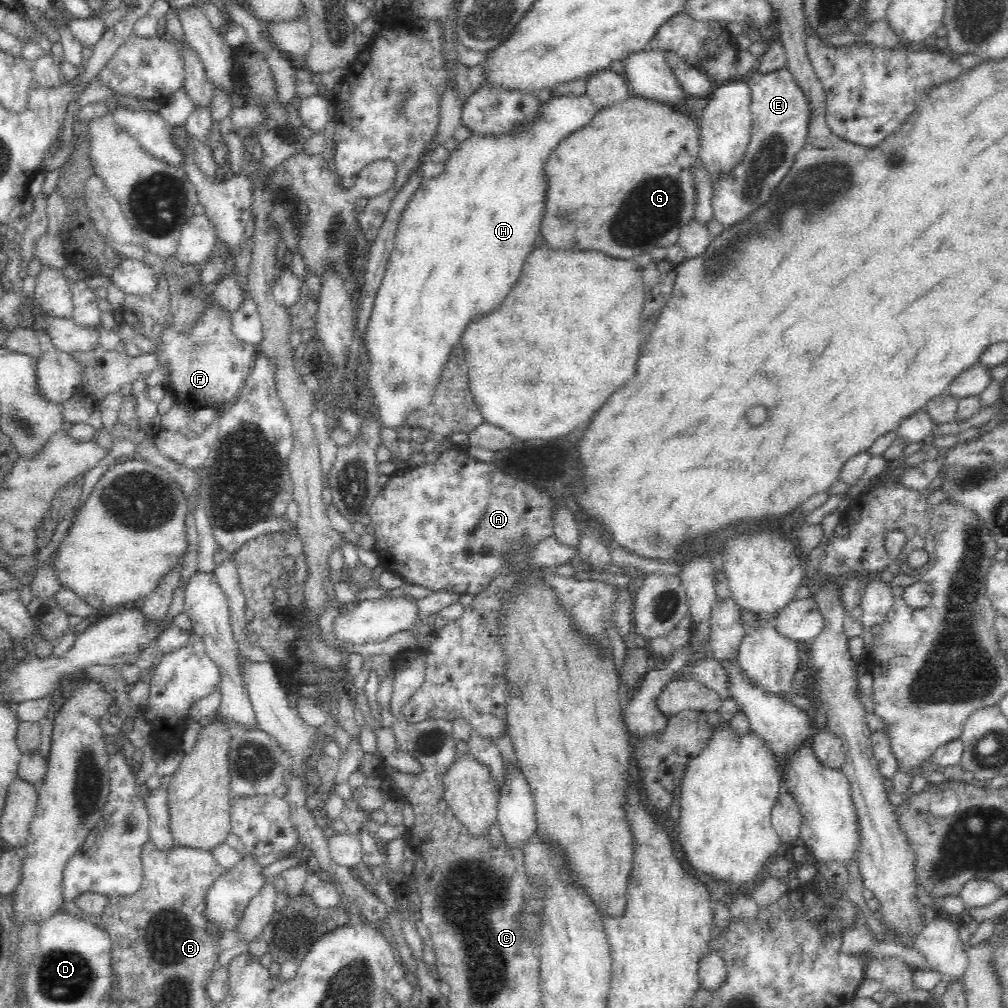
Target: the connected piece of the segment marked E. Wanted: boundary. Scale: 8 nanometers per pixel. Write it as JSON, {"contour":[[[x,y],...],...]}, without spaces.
{"contour":[[[788,70],[756,73],[748,80],[748,86],[751,90],[750,108],[753,120],[748,150],[744,154],[744,160],[734,168],[732,176],[712,184],[714,216],[726,229],[732,229],[732,226],[744,222],[768,202],[773,190],[790,172],[796,161],[796,154],[805,145],[816,110],[812,99]]]}

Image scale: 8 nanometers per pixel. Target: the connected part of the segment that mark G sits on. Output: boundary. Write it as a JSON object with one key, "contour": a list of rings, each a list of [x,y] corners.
{"contour":[[[630,92],[619,103],[597,109],[593,119],[564,138],[548,158],[550,182],[541,229],[544,241],[554,250],[596,250],[621,260],[678,244],[682,225],[695,220],[698,193],[694,170],[700,161],[702,104],[687,99],[676,106]]]}

